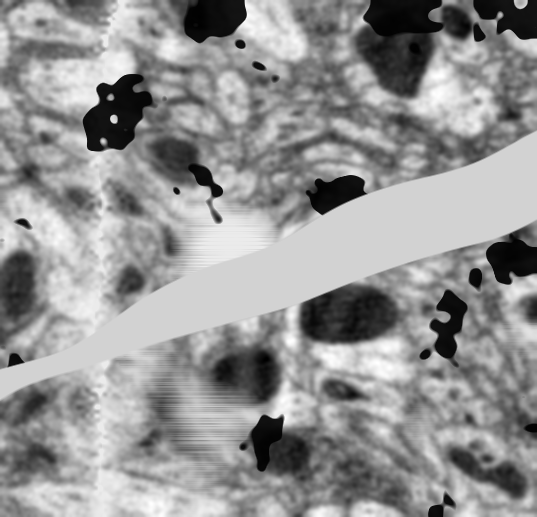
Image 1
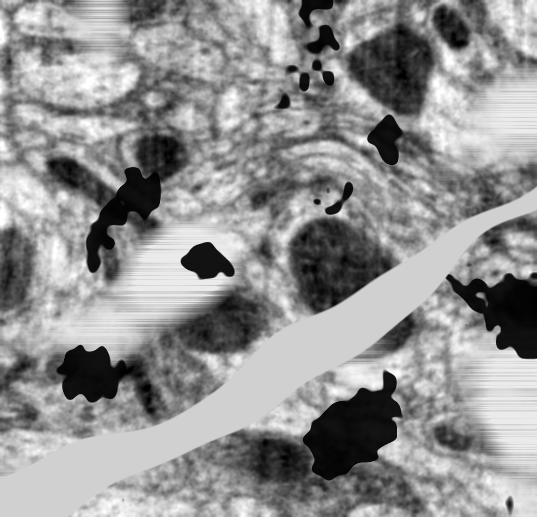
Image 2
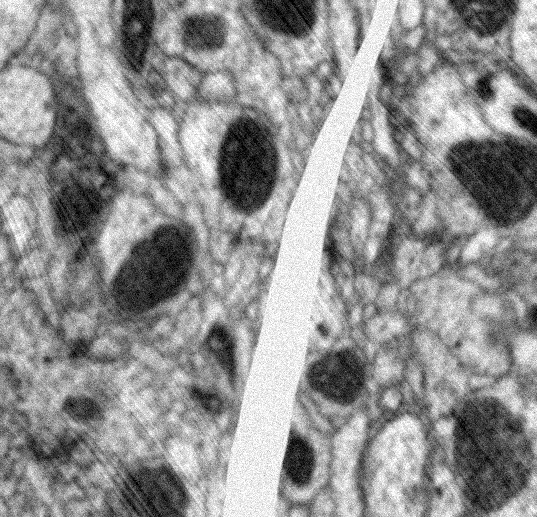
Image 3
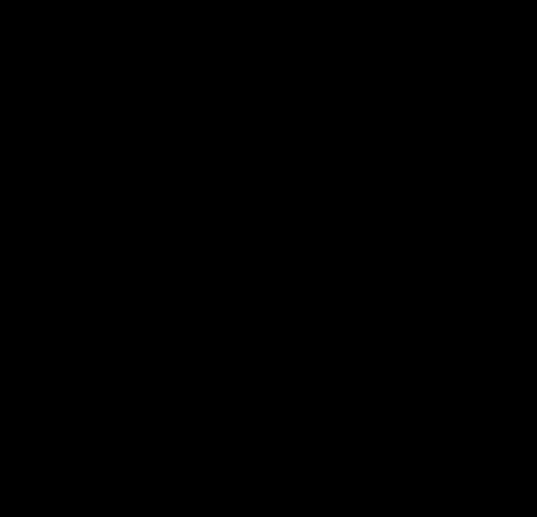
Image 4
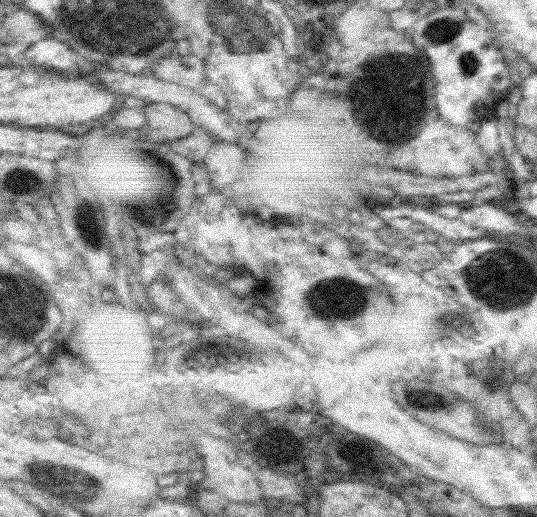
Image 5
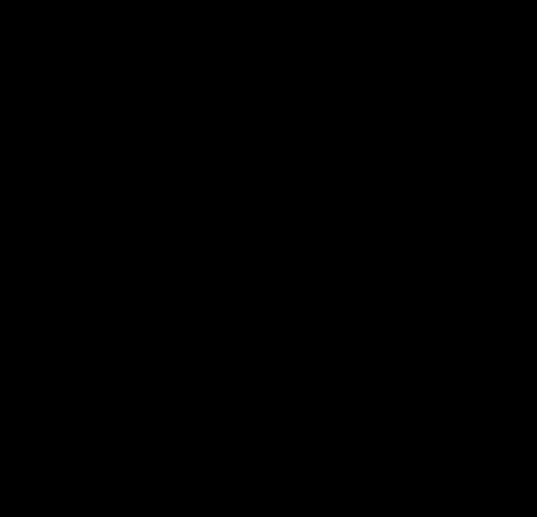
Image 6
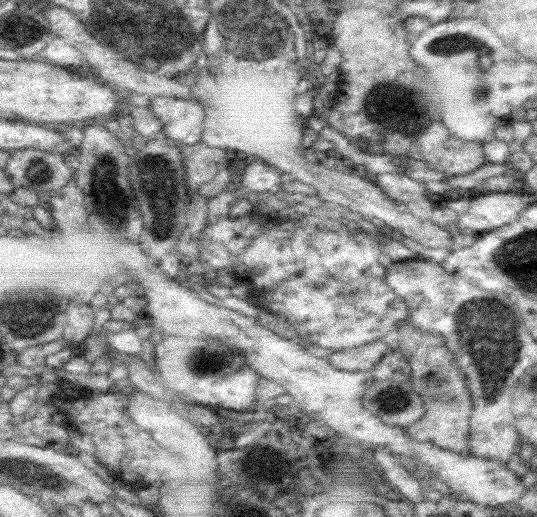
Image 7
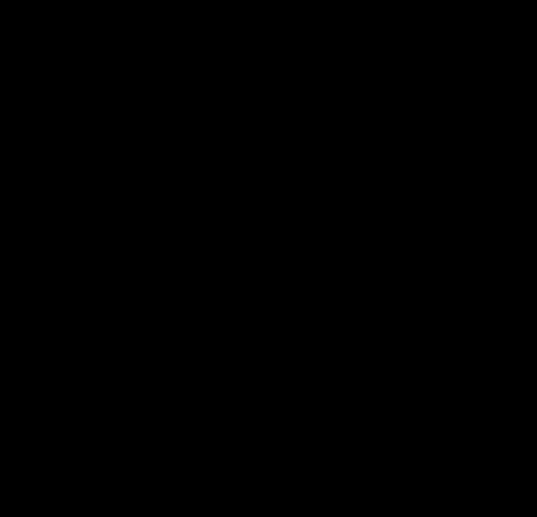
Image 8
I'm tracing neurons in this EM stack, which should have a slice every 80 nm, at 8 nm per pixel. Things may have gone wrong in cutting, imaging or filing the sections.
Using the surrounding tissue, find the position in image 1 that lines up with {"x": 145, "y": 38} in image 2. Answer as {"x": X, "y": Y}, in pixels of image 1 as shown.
{"x": 131, "y": 21}

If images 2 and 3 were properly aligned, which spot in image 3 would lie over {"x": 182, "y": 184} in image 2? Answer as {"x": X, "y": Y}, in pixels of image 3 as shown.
{"x": 319, "y": 348}

